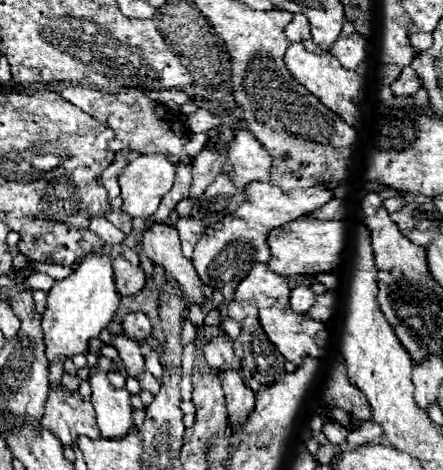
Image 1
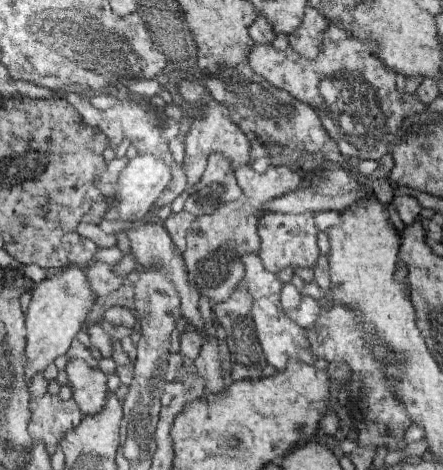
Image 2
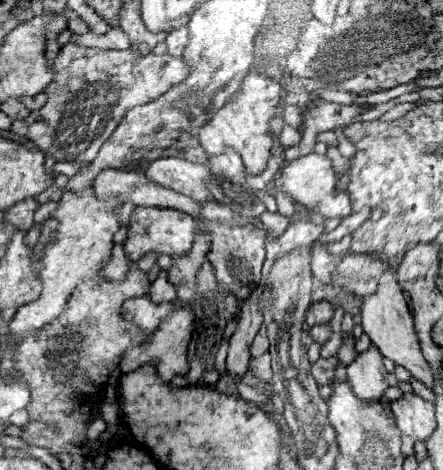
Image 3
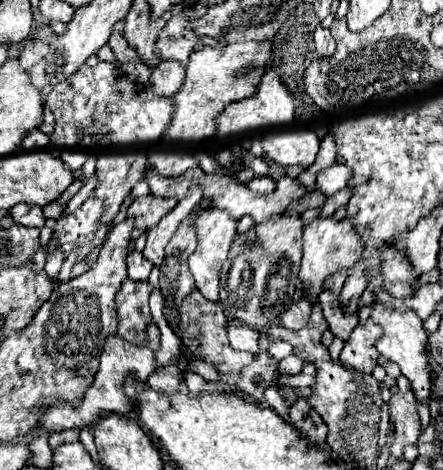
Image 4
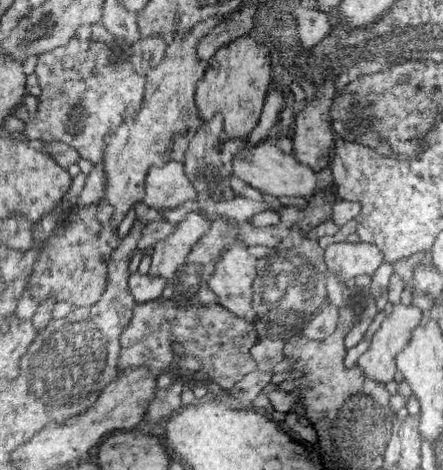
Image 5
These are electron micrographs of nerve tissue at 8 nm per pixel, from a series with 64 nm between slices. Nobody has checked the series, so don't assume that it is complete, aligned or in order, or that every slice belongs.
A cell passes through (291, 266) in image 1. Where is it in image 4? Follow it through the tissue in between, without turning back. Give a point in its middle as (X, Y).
(149, 212)

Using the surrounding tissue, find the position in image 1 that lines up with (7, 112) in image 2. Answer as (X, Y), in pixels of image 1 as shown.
(15, 112)

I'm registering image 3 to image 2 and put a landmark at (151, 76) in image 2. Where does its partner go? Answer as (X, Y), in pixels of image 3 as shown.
(298, 77)

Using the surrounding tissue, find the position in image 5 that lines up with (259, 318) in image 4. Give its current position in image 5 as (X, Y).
(288, 326)

